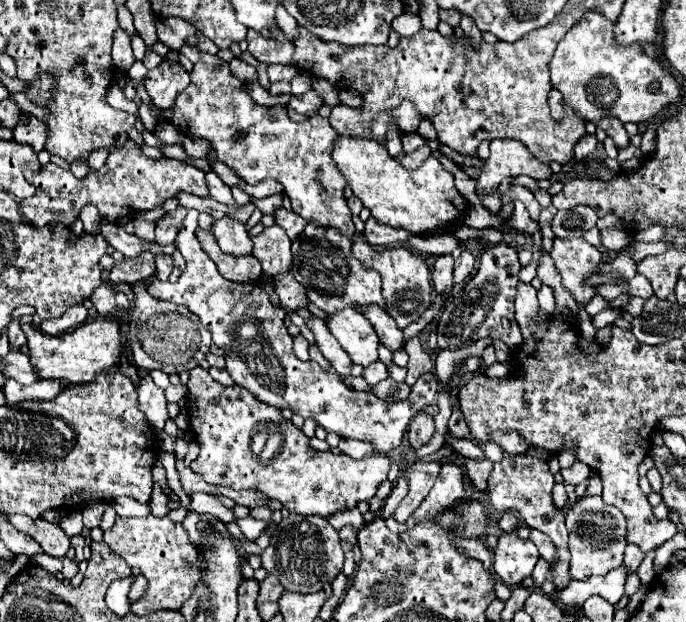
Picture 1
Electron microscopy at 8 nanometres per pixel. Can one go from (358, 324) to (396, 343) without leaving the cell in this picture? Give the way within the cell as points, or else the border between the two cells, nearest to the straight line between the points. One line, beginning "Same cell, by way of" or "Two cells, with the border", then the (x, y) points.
Two cells, with the border (355, 308), (358, 313), (364, 315), (372, 323), (381, 344)

